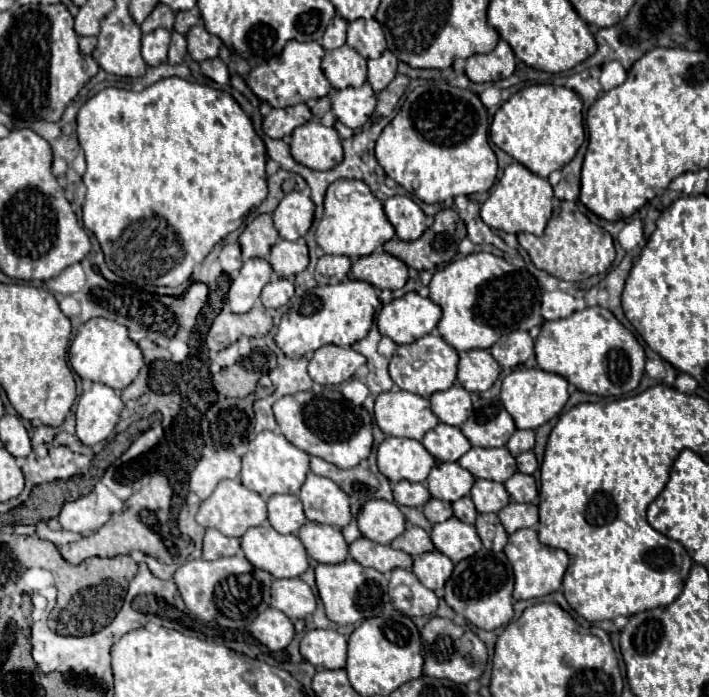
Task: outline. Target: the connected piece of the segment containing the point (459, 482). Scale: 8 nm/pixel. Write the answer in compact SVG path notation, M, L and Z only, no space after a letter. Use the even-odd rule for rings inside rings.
M439 463L427 477L427 489L435 499L453 503L469 495L473 481L473 475L459 463Z

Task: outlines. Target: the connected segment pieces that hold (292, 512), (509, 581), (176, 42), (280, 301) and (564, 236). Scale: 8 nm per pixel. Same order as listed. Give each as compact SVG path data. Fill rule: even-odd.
M273 495L267 501L267 517L275 531L287 535L297 533L299 527L307 521L303 515L303 505L297 495Z
M481 549L473 557L467 557L461 563L457 563L451 579L445 583L445 601L447 601L447 605L455 613L463 615L471 625L475 625L479 629L485 629L485 631L493 631L493 629L497 629L501 625L507 625L511 621L511 617L513 617L513 597L511 597L511 593L513 593L513 569L511 569L503 551L495 553L495 551Z
M171 31L171 45L169 45L169 65L177 65L183 63L187 55L187 43L185 37L177 31Z
M273 279L271 283L267 283L267 287L263 287L261 303L267 309L277 309L283 307L291 297L293 297L293 283L289 279Z
M555 201L553 215L547 221L545 233L541 237L531 233L517 233L517 239L537 269L543 269L563 281L585 281L591 275L605 273L615 259L611 235L603 227L591 223L573 201Z

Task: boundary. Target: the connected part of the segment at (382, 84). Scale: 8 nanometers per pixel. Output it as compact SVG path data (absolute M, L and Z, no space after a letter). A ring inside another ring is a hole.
M385 51L379 59L367 61L367 81L375 93L383 91L393 77L397 75L397 57L391 51Z

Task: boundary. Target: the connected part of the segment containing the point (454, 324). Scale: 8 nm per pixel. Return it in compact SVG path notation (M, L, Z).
M471 253L457 259L439 269L429 283L429 299L443 309L439 335L457 351L489 349L501 335L541 325L541 295L541 287L525 269L493 253Z

